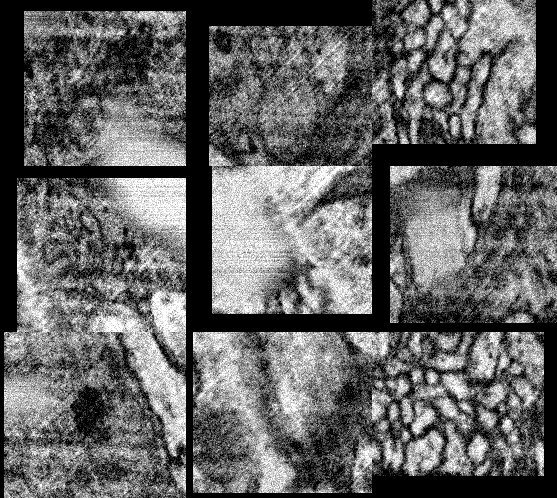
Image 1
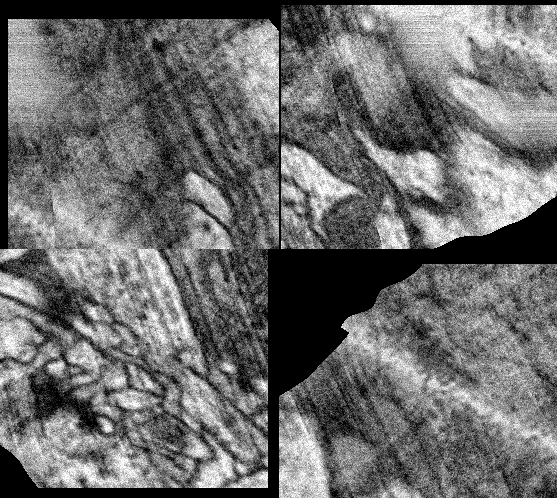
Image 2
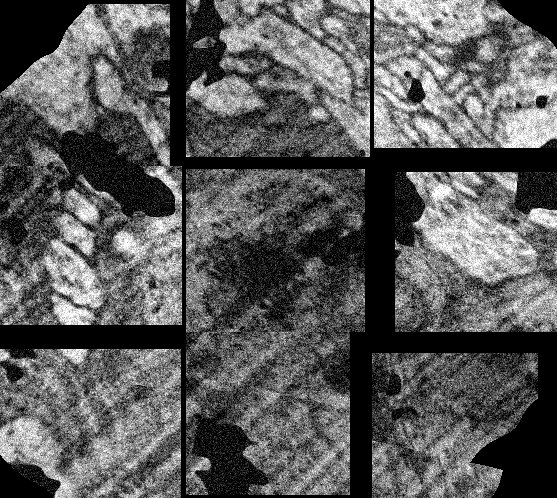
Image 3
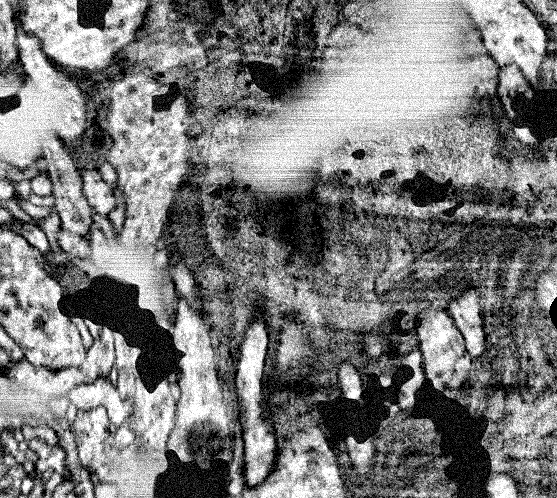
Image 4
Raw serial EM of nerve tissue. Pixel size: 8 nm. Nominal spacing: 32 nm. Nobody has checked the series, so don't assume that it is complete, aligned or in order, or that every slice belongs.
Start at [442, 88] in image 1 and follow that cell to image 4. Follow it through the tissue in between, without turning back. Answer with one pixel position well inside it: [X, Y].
[78, 247]

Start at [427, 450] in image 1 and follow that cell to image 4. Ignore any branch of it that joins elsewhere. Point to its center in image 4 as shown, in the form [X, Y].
[66, 497]

